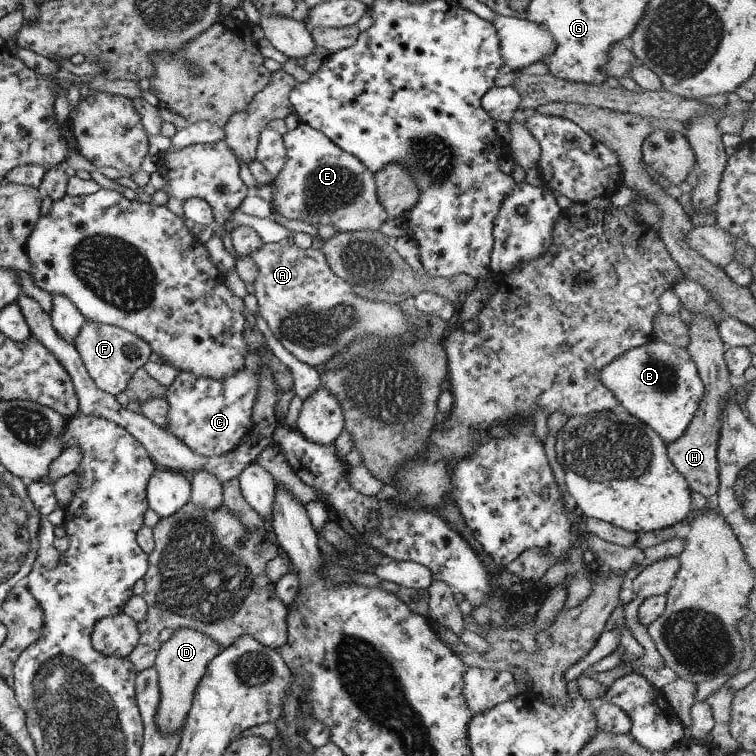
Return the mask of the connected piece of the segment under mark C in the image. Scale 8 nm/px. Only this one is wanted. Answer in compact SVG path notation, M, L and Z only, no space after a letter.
M243 368L223 380L193 376L178 372L173 382L165 387L167 424L163 430L183 442L198 456L221 456L239 446L251 426L251 410L257 396L257 376Z

